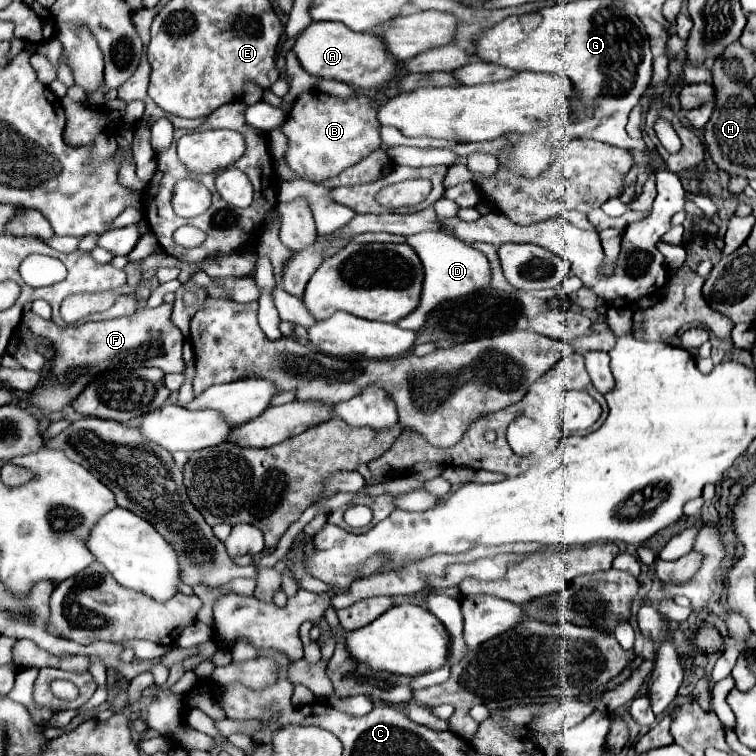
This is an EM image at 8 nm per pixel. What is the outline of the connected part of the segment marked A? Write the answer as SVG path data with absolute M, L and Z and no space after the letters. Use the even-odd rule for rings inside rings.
M312 22L298 36L294 52L308 74L364 90L380 88L398 74L398 62L390 56L382 38L368 32L354 32L348 26L342 26L342 22Z

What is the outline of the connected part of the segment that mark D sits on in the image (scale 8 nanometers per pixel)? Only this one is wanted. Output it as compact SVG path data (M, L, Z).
M420 232L414 236L408 236L408 244L418 252L422 264L424 264L424 288L422 288L422 298L418 308L402 318L398 326L408 328L408 330L420 330L426 324L426 318L434 306L448 302L448 300L458 300L462 296L470 296L476 290L488 288L490 284L490 262L488 258L474 250L472 246L464 244L462 240L446 234L446 232Z

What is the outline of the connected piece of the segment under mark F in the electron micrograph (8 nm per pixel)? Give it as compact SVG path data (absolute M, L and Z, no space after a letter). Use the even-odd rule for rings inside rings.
M160 304L158 308L140 306L136 314L126 318L114 320L100 320L100 322L84 322L80 326L66 326L60 328L52 320L44 320L34 312L26 312L22 322L30 326L34 334L48 338L56 350L56 358L52 364L50 374L44 382L40 382L32 390L32 406L46 408L50 412L62 410L70 404L96 374L104 370L118 370L118 368L140 368L140 366L156 366L164 372L184 372L182 360L182 332L170 320L172 304Z

